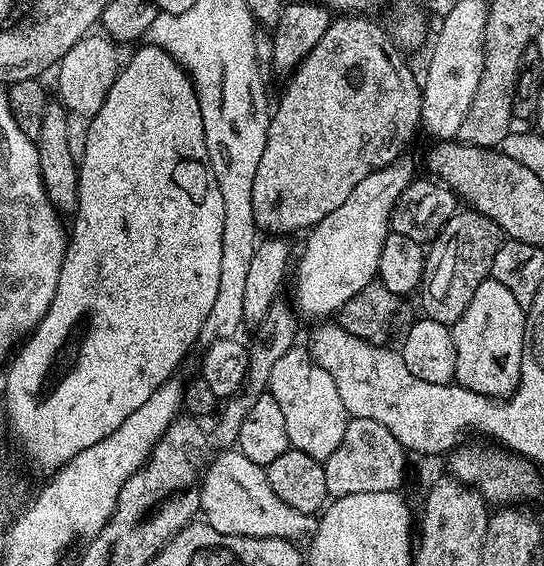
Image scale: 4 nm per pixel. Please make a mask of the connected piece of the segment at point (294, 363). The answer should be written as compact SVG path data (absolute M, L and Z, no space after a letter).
M296 345L289 349L289 353L282 354L277 365L273 365L267 385L273 401L277 401L285 416L285 429L289 432L292 448L309 453L309 457L320 461L328 459L333 449L341 445L349 418L333 377L321 369L306 346Z

